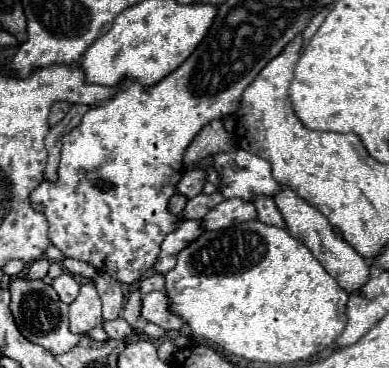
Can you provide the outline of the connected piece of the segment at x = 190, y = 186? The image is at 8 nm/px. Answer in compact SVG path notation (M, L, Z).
M194 168L194 170L186 170L180 184L178 184L178 192L194 198L196 194L202 192L202 186L206 182L206 170L204 168Z

